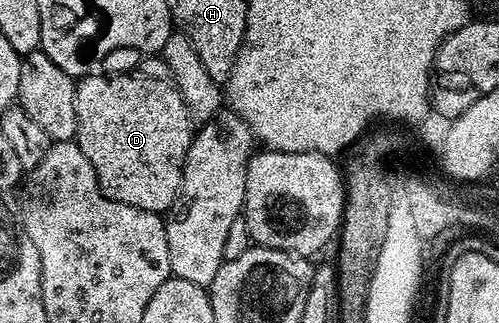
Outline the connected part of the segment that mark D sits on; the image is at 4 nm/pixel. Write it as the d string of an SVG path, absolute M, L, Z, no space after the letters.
M147 56L142 59L136 70L128 74L115 74L106 78L99 72L92 72L78 79L75 88L75 115L77 128L74 141L78 142L81 152L93 164L104 190L119 202L133 208L170 211L183 183L183 165L193 137L191 114L185 100L173 80L173 72L163 62L162 57Z

